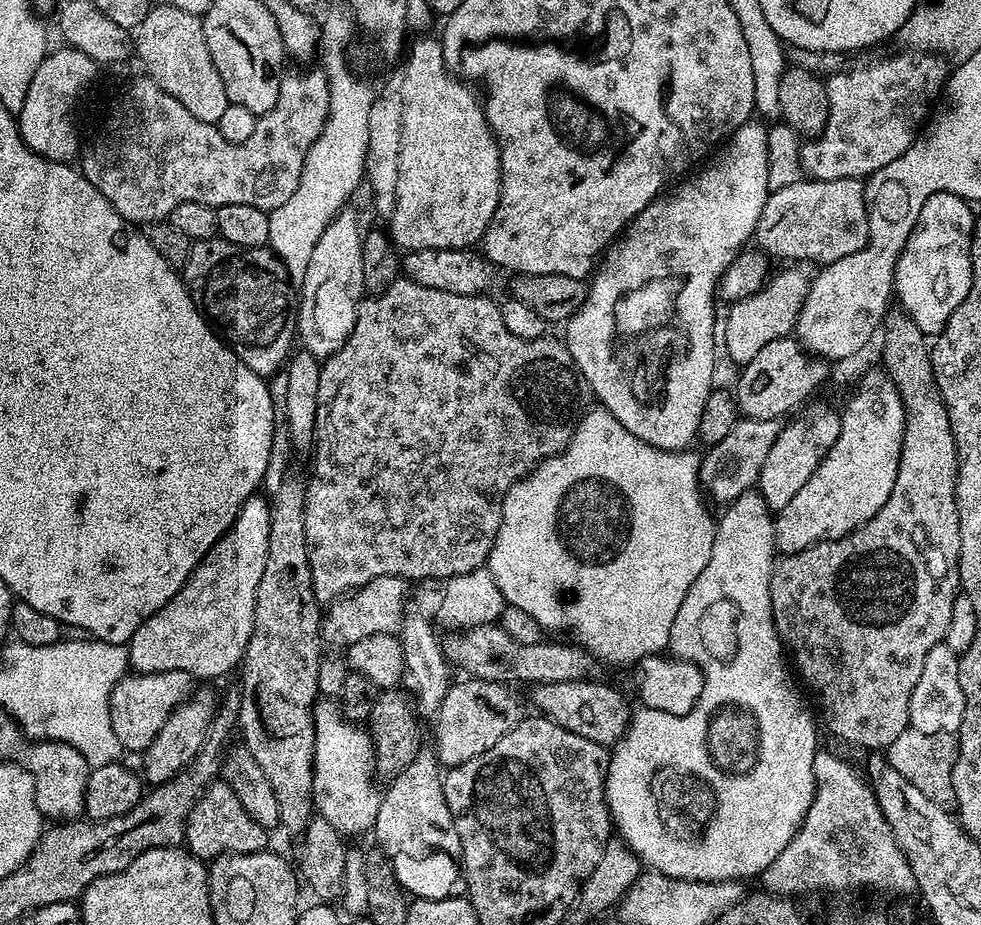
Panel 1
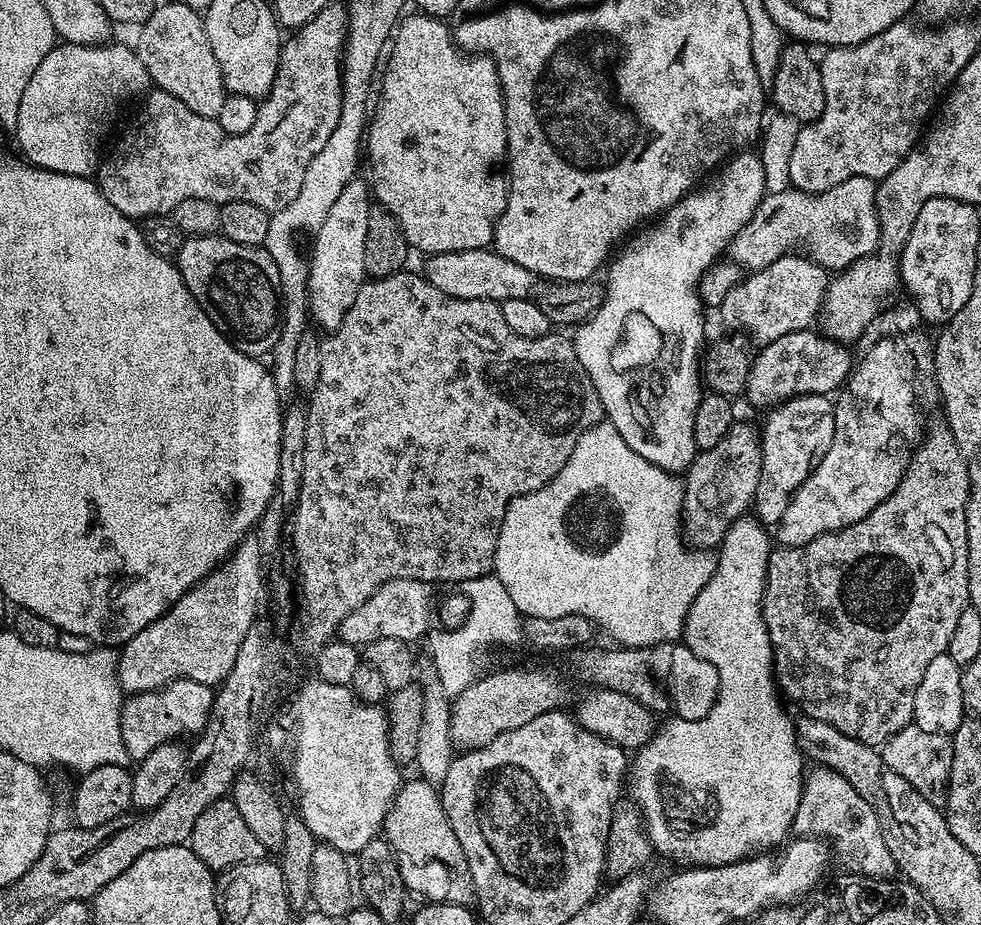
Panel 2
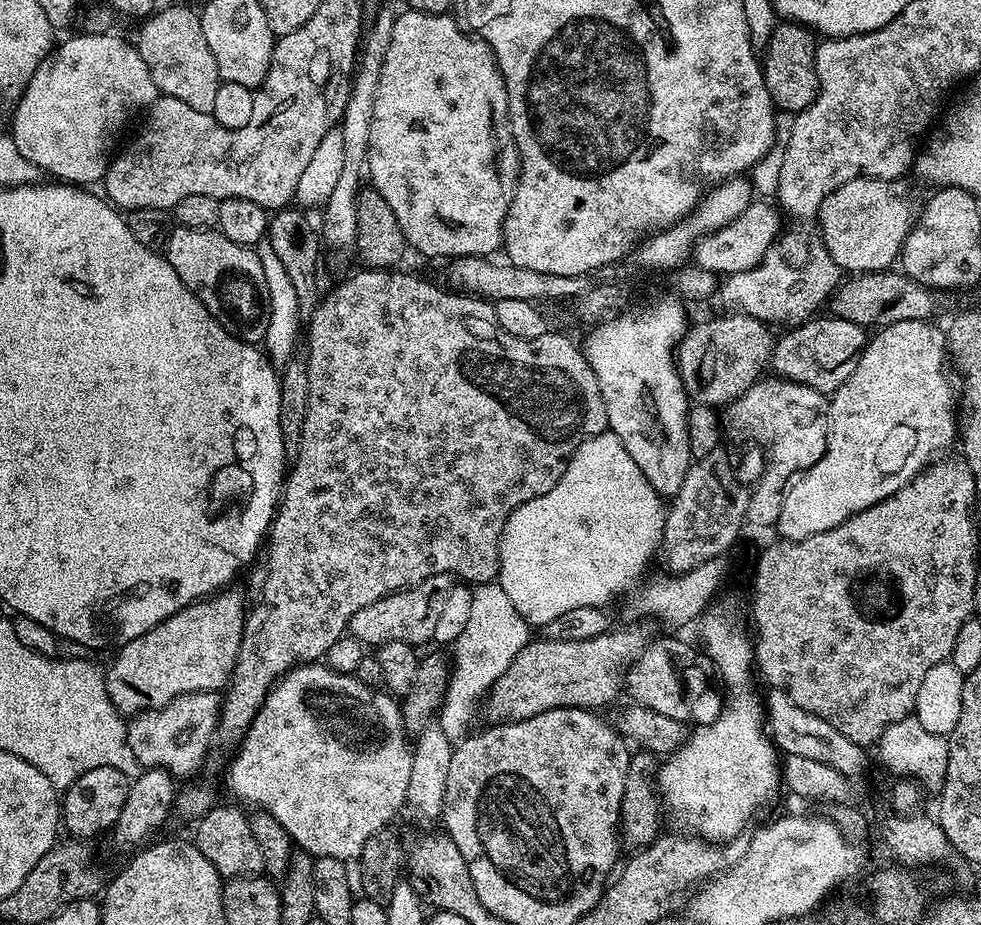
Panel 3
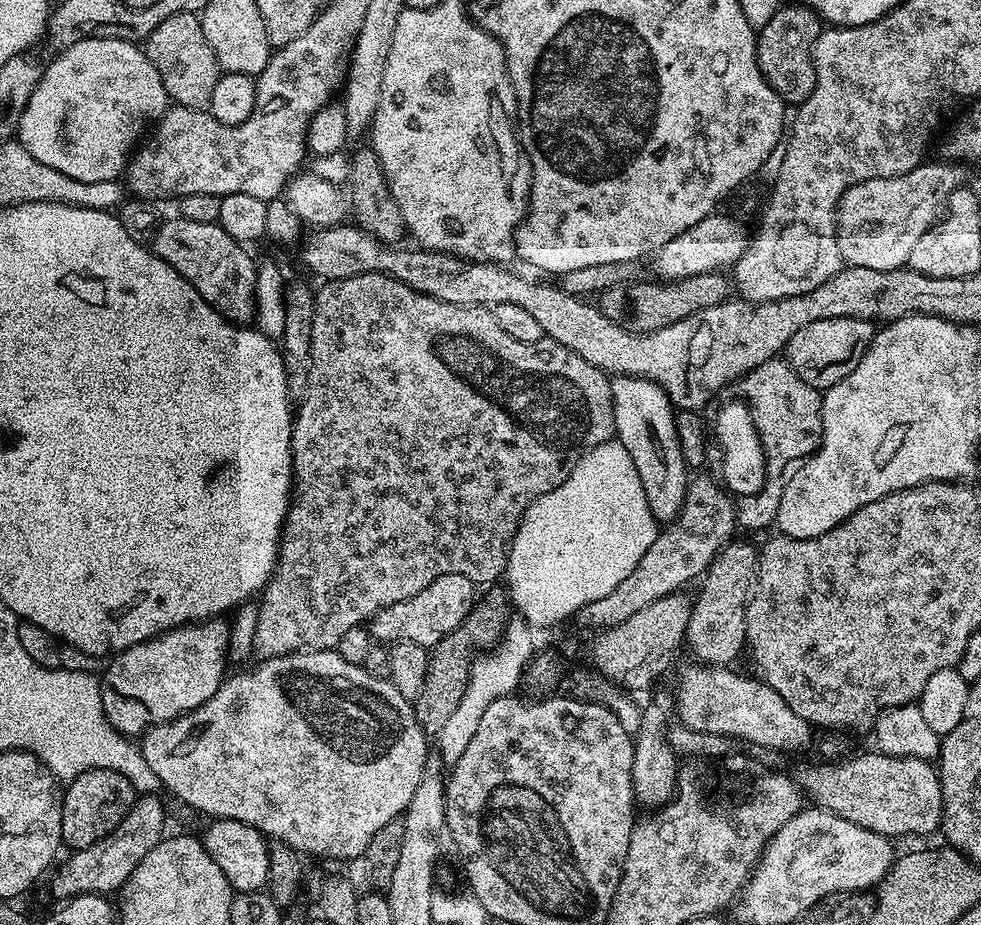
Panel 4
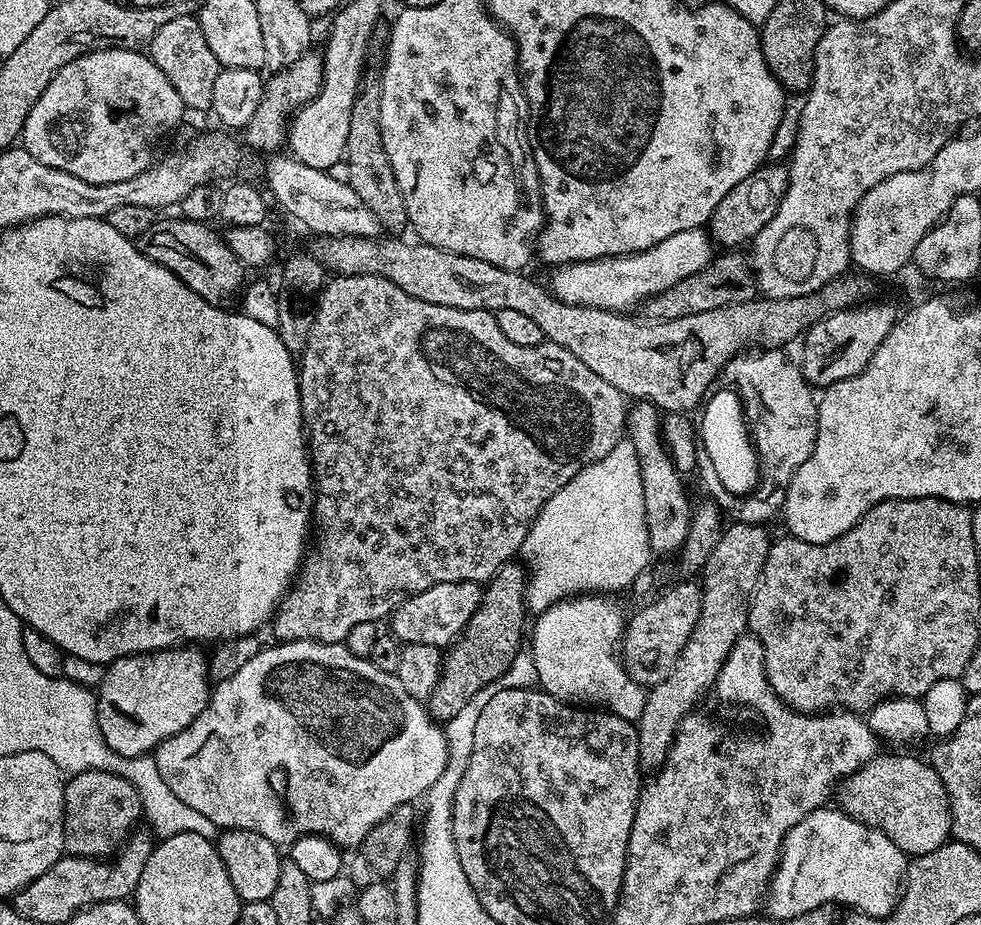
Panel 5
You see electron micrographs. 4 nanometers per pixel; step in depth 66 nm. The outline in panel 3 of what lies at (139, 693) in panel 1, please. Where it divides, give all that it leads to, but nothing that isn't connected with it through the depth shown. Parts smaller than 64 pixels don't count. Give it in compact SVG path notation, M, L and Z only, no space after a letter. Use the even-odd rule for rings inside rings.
M187 692L165 708L151 708L149 712L140 712L127 721L130 750L134 750L134 758L138 758L141 769L164 768L173 777L192 776L204 764L208 756L208 747L216 736L216 724L220 720L220 692Z

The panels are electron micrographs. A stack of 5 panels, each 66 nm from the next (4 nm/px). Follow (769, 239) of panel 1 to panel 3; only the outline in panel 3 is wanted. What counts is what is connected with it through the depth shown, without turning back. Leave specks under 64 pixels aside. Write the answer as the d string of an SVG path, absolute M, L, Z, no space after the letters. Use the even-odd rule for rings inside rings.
M862 175L857 180L838 186L838 190L825 198L820 207L818 231L824 237L824 245L828 247L830 258L834 258L834 262L845 273L883 272L899 261L904 243L912 232L914 214L912 218L911 202L902 193L896 192L896 187L895 183L887 180ZM760 198L753 199L734 222L697 240L694 249L695 267L717 274L731 274L745 272L758 266L758 262L762 262L762 258L770 250L770 246L776 243L782 231L782 223L780 224L781 213L775 207L772 209L770 205L763 204L760 200L764 201Z

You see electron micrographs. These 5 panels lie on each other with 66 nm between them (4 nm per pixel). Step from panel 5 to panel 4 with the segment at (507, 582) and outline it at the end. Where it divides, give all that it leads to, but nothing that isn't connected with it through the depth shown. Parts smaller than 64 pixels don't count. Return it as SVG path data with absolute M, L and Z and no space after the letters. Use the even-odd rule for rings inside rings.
M488 590L484 597L475 601L474 607L464 617L463 622L456 627L450 634L446 634L446 638L442 638L442 642L438 642L430 649L428 654L428 673L426 674L426 682L422 682L422 694L418 694L418 698L414 701L416 709L416 717L425 733L435 734L442 730L442 726L446 726L446 722L450 718L450 714L454 714L454 706L458 706L458 702L462 702L462 694L466 694L466 686L470 678L470 670L474 663L474 655L472 652L480 652L476 654L484 654L489 650L495 649L500 641L504 638L504 631L510 619L510 601L507 591L492 592L496 590Z

